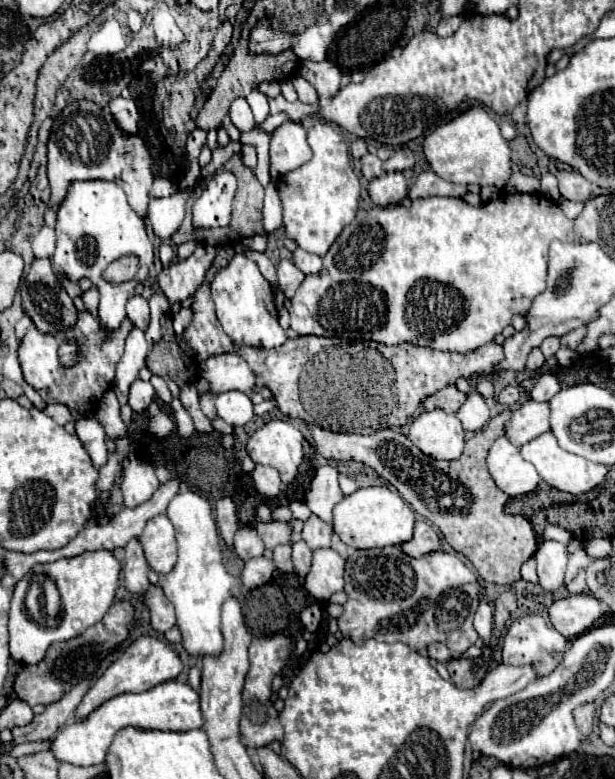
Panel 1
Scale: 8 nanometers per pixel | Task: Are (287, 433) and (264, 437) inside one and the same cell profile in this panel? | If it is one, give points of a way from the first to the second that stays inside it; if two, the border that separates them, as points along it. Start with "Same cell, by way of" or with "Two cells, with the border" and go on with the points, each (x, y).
Same cell, by way of (285, 436)

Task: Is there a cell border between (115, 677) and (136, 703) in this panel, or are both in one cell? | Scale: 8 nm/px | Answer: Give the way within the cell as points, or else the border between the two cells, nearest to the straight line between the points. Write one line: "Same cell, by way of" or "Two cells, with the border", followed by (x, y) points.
Two cells, with the border (92, 712), (99, 708), (101, 704), (107, 702), (107, 700), (115, 698), (115, 696), (126, 693), (146, 692), (157, 686), (157, 684), (169, 681)

